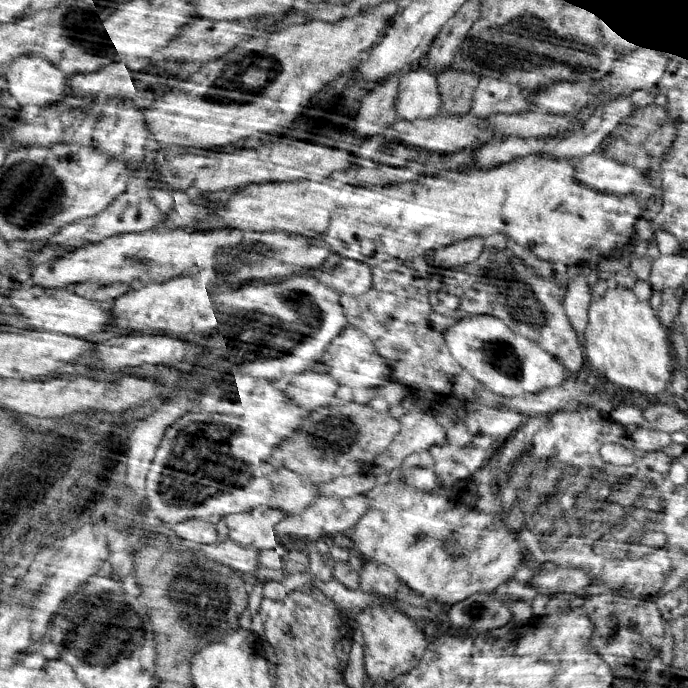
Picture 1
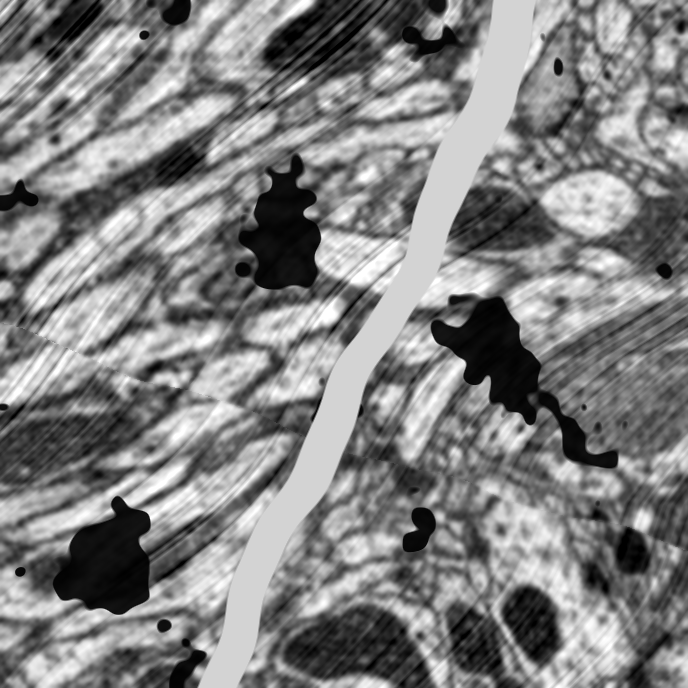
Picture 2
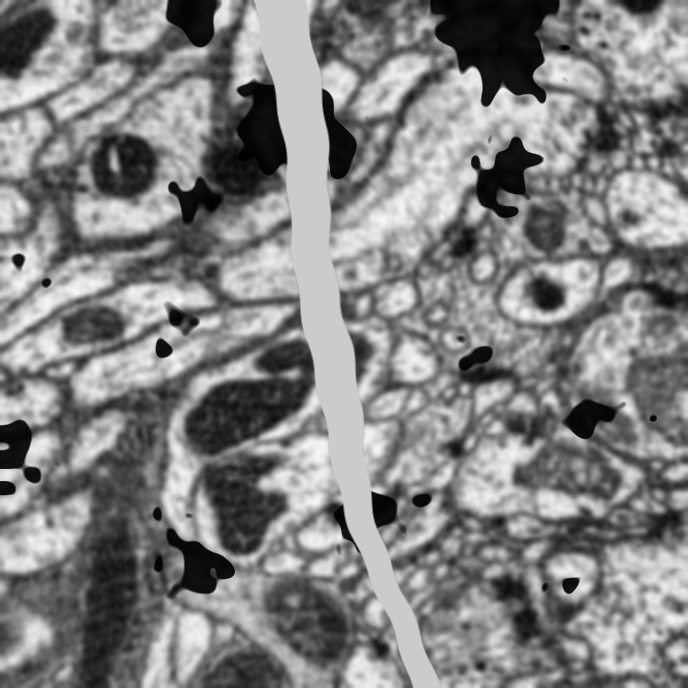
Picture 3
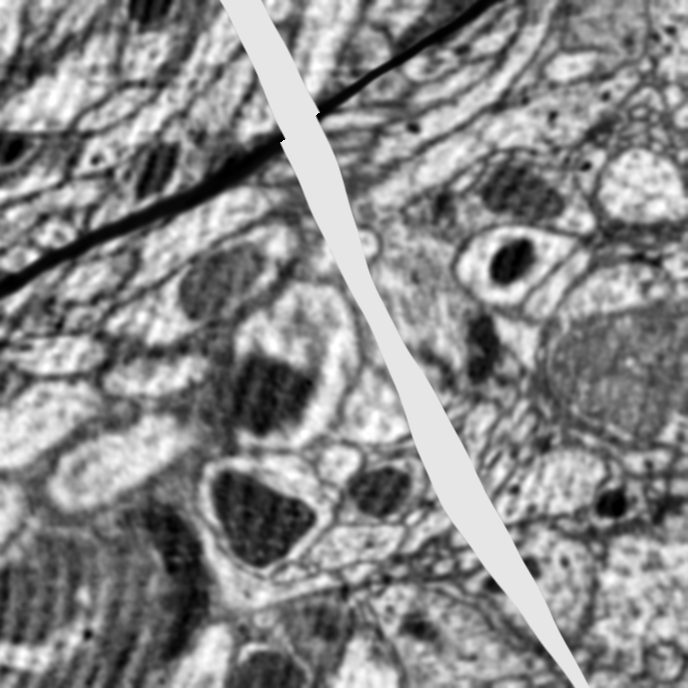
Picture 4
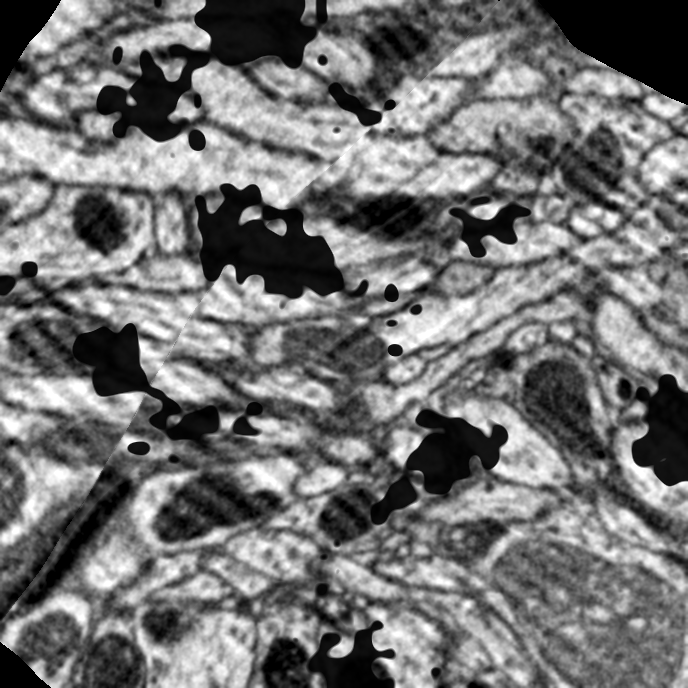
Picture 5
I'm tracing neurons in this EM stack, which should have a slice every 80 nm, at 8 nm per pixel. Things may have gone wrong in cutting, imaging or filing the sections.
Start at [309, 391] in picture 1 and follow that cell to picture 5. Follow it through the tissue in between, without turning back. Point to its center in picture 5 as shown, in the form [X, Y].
[322, 479]

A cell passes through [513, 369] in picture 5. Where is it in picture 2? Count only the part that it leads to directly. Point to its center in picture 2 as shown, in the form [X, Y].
[474, 212]

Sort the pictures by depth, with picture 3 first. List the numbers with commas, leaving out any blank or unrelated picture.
3, 1, 4, 5, 2

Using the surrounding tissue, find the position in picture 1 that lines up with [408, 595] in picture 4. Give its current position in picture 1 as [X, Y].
[296, 575]

